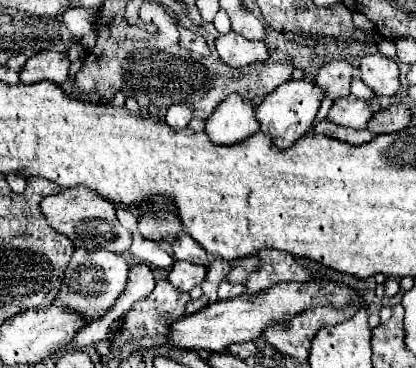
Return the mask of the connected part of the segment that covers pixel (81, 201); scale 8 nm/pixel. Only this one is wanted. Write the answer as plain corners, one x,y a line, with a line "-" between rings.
87,186
65,188
63,192
59,192
55,196
47,196
41,202
41,212
47,216
47,222
51,224
51,228
55,228
57,232
71,238
73,244
79,248
125,254
131,246
131,232
127,228
123,228
121,222
117,220
115,206

